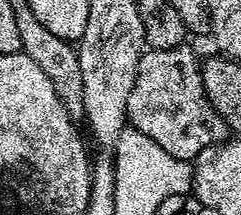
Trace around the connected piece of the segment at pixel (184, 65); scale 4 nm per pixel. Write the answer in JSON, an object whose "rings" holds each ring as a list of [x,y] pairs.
{"rings":[[[189,45],[146,50],[141,57],[131,97],[127,97],[128,126],[151,137],[155,145],[167,149],[167,153],[176,159],[192,161],[200,151],[214,146],[222,138],[223,122],[204,92],[201,65],[202,60]]]}

